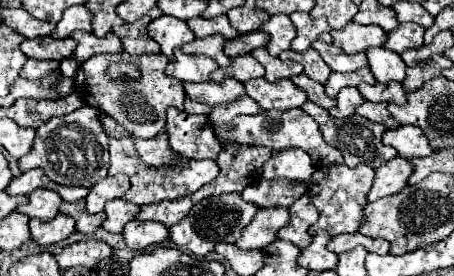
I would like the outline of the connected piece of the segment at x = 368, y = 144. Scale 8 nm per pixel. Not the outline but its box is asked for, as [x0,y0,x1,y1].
[301,102,397,168]

